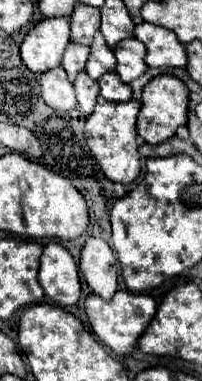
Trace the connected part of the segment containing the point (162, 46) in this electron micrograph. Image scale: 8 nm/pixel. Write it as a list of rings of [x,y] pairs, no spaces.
[[[140,23],[134,27],[134,37],[146,45],[144,61],[148,67],[186,67],[186,49],[178,43],[172,31],[150,23]]]

